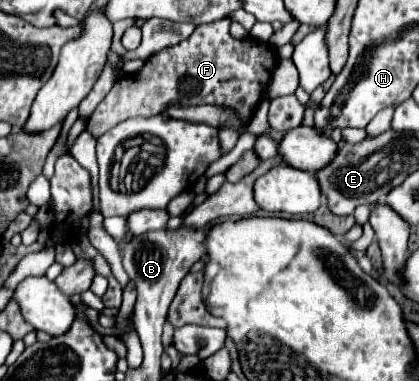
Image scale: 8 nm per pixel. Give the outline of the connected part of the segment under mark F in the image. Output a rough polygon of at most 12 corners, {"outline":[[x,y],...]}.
{"outline":[[231,19],[119,77],[87,119],[101,137],[173,105],[251,117],[279,59]]}

